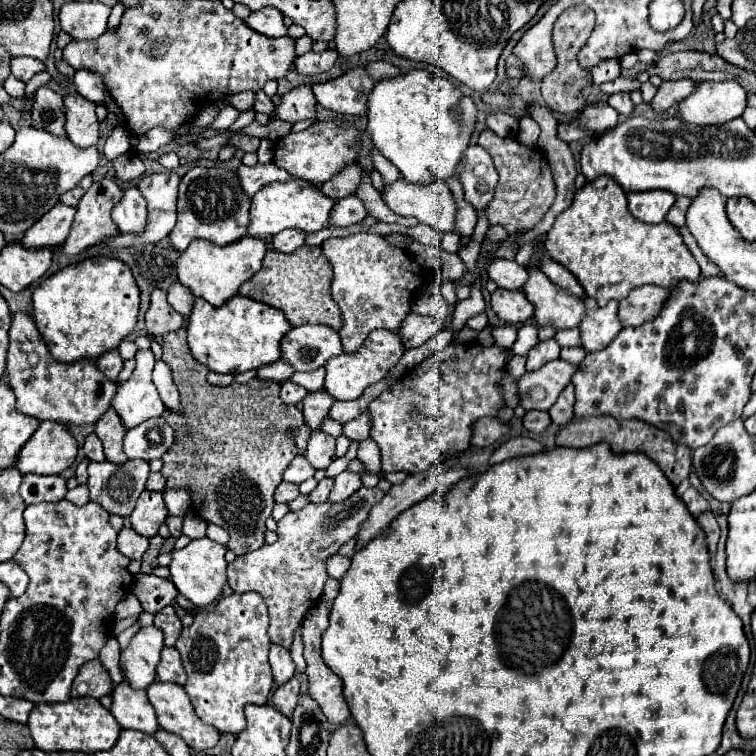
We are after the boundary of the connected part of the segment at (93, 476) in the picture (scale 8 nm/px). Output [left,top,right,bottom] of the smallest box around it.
[87,459,149,517]

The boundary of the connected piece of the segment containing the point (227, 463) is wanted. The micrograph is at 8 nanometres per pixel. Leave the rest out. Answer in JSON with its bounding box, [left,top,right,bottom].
[161,327,303,555]

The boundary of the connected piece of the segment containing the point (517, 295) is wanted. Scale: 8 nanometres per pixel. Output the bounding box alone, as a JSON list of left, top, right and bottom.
[491,289,533,325]

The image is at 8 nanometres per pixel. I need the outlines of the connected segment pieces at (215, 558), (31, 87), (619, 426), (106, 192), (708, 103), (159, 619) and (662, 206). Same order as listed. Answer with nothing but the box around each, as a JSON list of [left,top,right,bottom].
[[169,537,227,607],[25,71,52,97],[557,415,691,487],[61,177,123,255],[679,81,747,125],[155,605,181,647],[627,191,675,223]]

